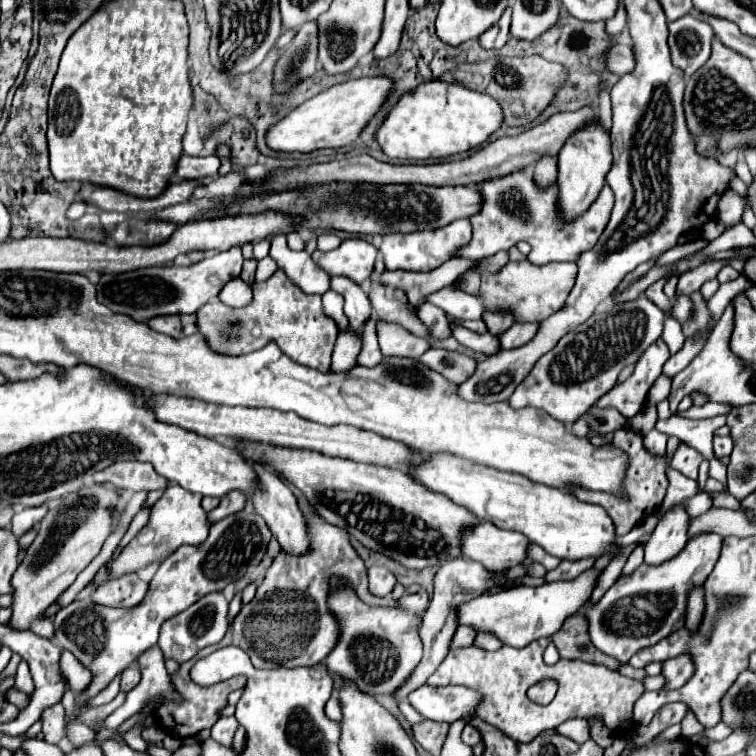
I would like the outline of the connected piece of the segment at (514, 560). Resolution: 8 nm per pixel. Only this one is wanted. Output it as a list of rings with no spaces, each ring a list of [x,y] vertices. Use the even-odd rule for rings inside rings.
[[[481,522],[475,530],[465,532],[463,542],[463,556],[485,564],[485,568],[497,572],[519,566],[527,558],[529,540],[517,532],[505,532],[495,524]]]

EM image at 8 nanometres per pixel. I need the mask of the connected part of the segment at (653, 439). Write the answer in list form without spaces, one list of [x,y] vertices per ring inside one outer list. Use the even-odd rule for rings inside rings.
[[[651,430],[643,436],[643,442],[645,442],[645,448],[657,456],[665,454],[665,446],[667,446],[667,434],[659,432],[659,430]]]

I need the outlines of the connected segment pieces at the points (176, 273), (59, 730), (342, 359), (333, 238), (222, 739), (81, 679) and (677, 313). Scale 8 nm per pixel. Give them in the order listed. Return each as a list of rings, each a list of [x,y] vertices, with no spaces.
[[[241,248],[211,252],[191,266],[153,266],[125,274],[103,274],[97,284],[97,300],[115,312],[123,312],[141,322],[161,314],[195,314],[211,296],[217,296],[225,282],[241,274]]]
[[[55,704],[41,714],[41,724],[43,724],[43,734],[47,744],[59,744],[59,740],[65,736],[65,708],[61,704]]]
[[[351,328],[341,330],[337,336],[337,342],[335,342],[335,350],[333,350],[331,370],[349,372],[349,368],[355,368],[361,348],[363,348],[363,340],[361,340],[359,332],[355,332]]]
[[[321,232],[317,242],[319,242],[319,250],[327,252],[327,250],[333,250],[333,248],[337,248],[337,244],[341,242],[341,238],[339,238],[337,234],[333,234],[333,232]]]
[[[235,716],[219,718],[211,728],[211,738],[217,740],[219,744],[227,746],[227,748],[233,748],[233,736],[235,736],[237,728],[239,728],[239,724],[237,724]]]
[[[71,652],[61,654],[61,672],[69,680],[69,686],[75,694],[83,692],[83,688],[89,686],[91,674],[81,666],[81,662]]]
[[[677,296],[673,300],[673,316],[683,324],[691,316],[691,300],[689,296]]]

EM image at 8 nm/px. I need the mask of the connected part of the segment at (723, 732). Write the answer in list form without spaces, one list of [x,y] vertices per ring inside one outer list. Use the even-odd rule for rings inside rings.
[[[717,724],[717,726],[713,726],[713,728],[705,729],[705,736],[707,736],[709,740],[723,740],[723,738],[727,738],[731,732],[733,732],[733,730],[729,730],[729,726]]]

